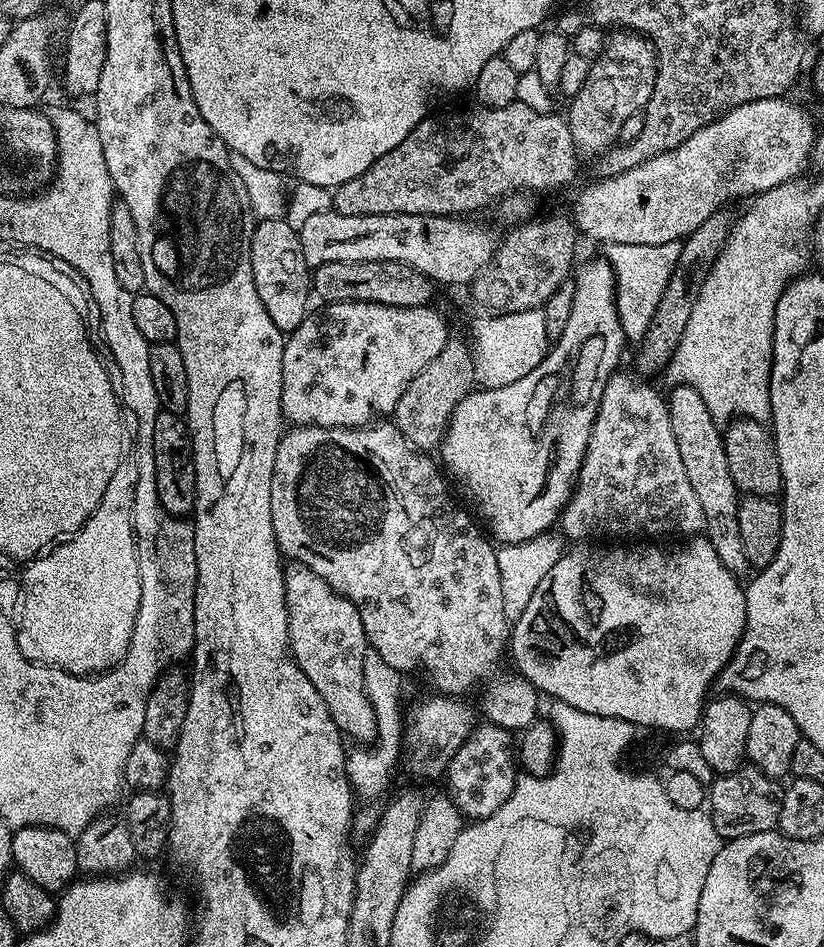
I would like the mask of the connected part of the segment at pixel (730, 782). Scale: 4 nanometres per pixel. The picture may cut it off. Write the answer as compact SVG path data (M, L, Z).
M742 766L713 779L706 792L706 811L721 841L727 842L773 831L780 822L783 797L784 788L779 779L762 774L757 768Z

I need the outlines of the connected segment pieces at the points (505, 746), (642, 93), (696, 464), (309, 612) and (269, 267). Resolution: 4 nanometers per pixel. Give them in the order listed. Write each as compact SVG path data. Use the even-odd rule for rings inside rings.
M487 722L477 723L471 736L466 738L466 742L462 742L458 754L454 754L450 762L446 781L448 780L449 788L447 791L454 794L456 807L460 809L464 818L469 821L486 818L494 814L494 810L498 810L498 806L502 806L506 798L510 798L518 775L518 764L514 759L513 748L513 733L502 726Z
M631 30L613 31L600 56L589 63L582 90L570 97L572 105L566 111L566 119L577 153L596 158L617 143L622 126L632 116L640 116L650 102L655 81L656 50L651 40Z
M680 384L670 392L672 393L667 393L666 396L670 430L674 430L674 442L678 442L678 454L682 458L682 467L686 469L686 479L702 506L704 532L714 550L718 550L722 566L740 570L740 567L748 564L738 530L738 506L742 496L734 478L730 478L730 462L726 462L721 425L711 416L702 396L696 390Z
M292 562L284 569L284 593L288 607L288 647L296 665L314 682L314 690L322 694L322 702L326 702L326 710L330 710L330 718L340 728L345 737L353 736L356 742L372 742L376 738L376 719L370 698L366 694L366 682L362 676L362 658L366 658L368 639L362 626L362 618L354 606L342 594L338 594L314 570Z
M284 218L260 220L252 230L250 266L254 270L254 286L258 290L258 298L262 298L262 306L266 306L266 314L270 314L270 322L274 322L274 326L278 326L278 330L285 334L294 331L310 312L310 307L308 308L310 269L302 254L299 231L291 229Z

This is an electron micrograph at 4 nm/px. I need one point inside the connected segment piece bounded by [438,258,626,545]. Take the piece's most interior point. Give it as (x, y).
(517, 449)

